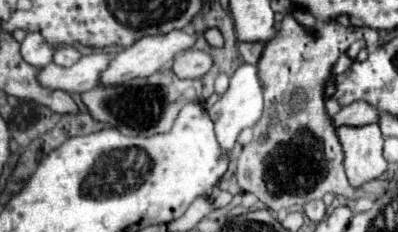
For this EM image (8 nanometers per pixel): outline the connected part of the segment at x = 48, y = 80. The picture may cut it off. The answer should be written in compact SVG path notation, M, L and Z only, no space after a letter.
M106 52L82 56L70 68L48 64L48 68L40 70L40 84L46 88L64 90L68 94L80 94L100 84L100 74L108 68L108 64L110 64L110 54Z

